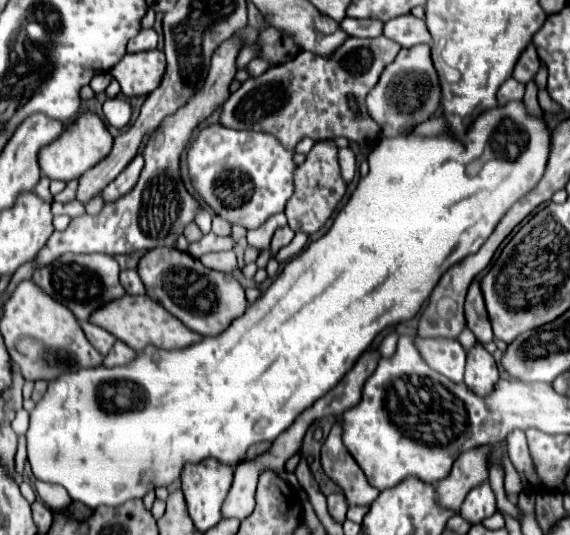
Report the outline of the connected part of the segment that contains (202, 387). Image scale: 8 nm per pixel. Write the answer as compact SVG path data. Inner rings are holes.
M510 102L506 106L500 106L492 112L484 112L470 130L474 144L466 148L452 136L440 134L432 138L420 138L420 136L396 136L396 138L380 138L376 148L368 156L370 172L364 176L354 194L350 196L348 204L340 210L336 216L336 222L332 228L318 240L314 240L310 246L306 246L296 258L292 258L280 272L280 276L272 282L272 286L246 308L246 312L236 318L228 330L224 330L220 336L214 338L202 338L200 342L184 348L184 350L160 350L156 346L144 348L130 364L116 366L116 368L88 368L88 370L76 370L66 372L58 376L56 380L48 382L48 390L42 396L40 402L36 402L34 410L30 412L30 428L26 432L26 444L28 444L28 462L32 466L32 472L38 480L60 484L66 488L72 500L78 500L86 504L88 508L98 506L120 506L134 498L144 498L150 490L156 490L160 486L170 486L174 480L180 478L182 468L186 464L202 462L206 458L216 458L220 464L238 466L246 460L248 448L262 442L274 442L280 432L284 432L292 422L310 408L318 398L322 398L328 390L332 390L342 376L352 368L352 364L358 360L358 356L372 344L376 334L380 334L386 326L398 324L404 320L410 320L418 314L422 302L430 296L434 286L438 284L440 276L452 266L458 264L468 254L478 252L478 248L484 244L484 240L494 232L496 224L504 216L504 210L508 210L514 200L520 200L520 196L528 194L536 180L540 180L540 174L544 174L544 166L548 160L550 150L550 128L544 124L544 120L536 120L526 114L522 102Z

